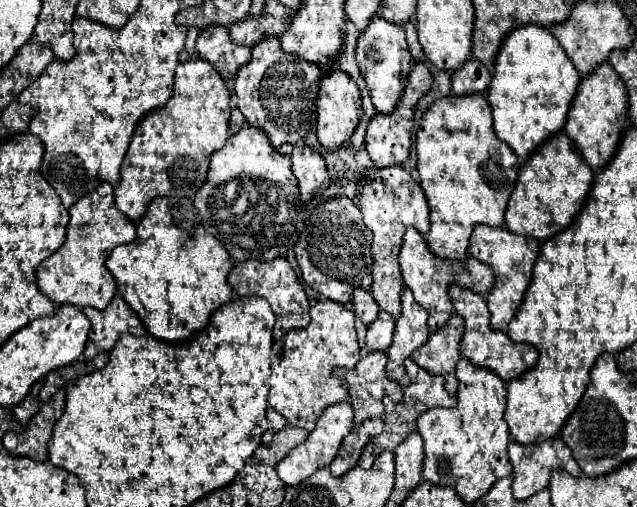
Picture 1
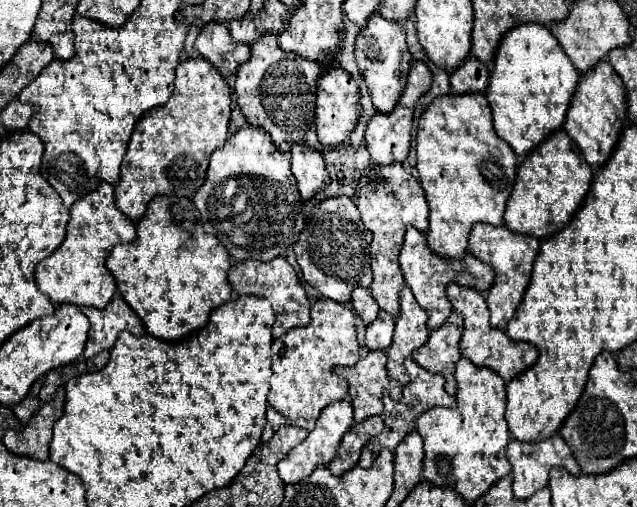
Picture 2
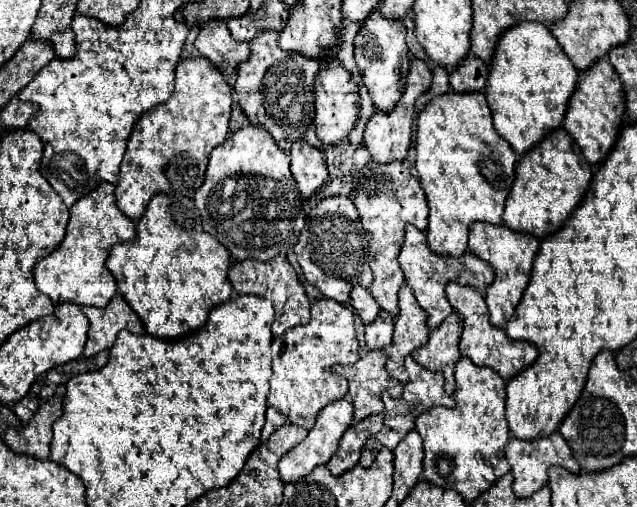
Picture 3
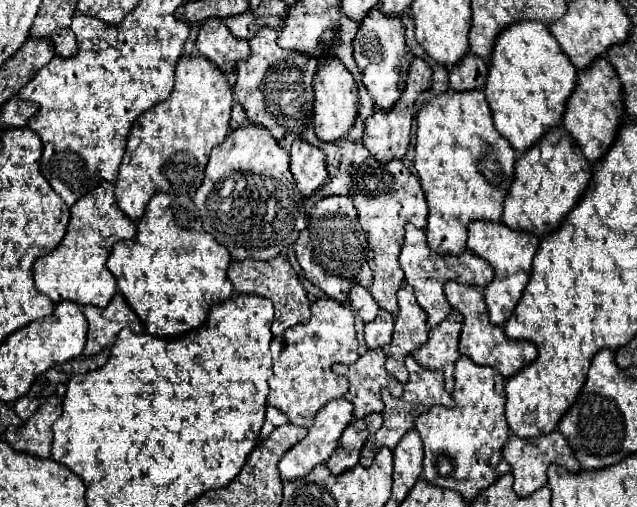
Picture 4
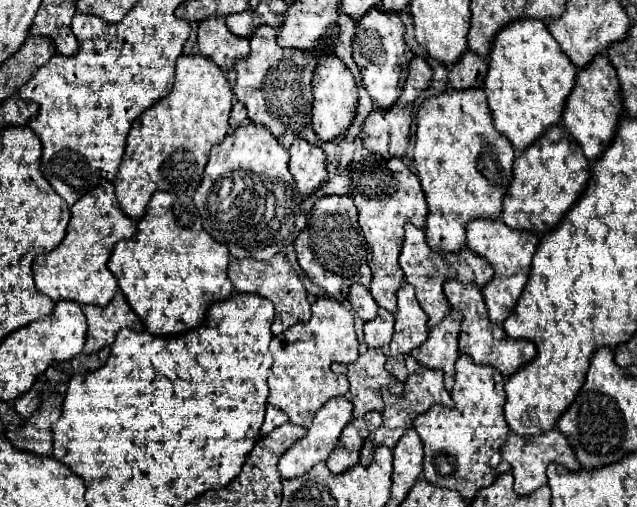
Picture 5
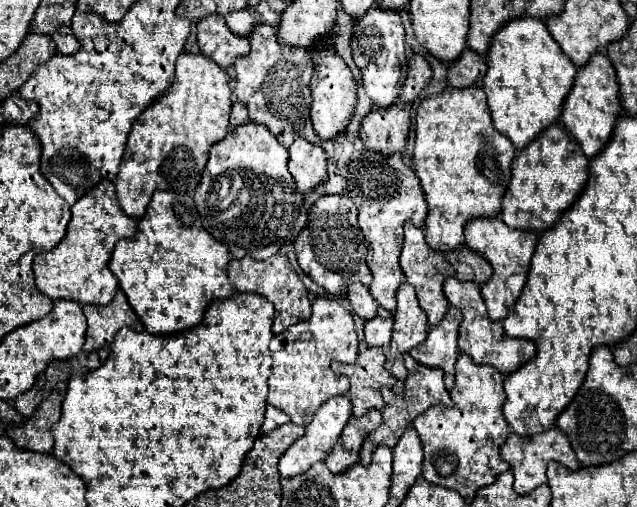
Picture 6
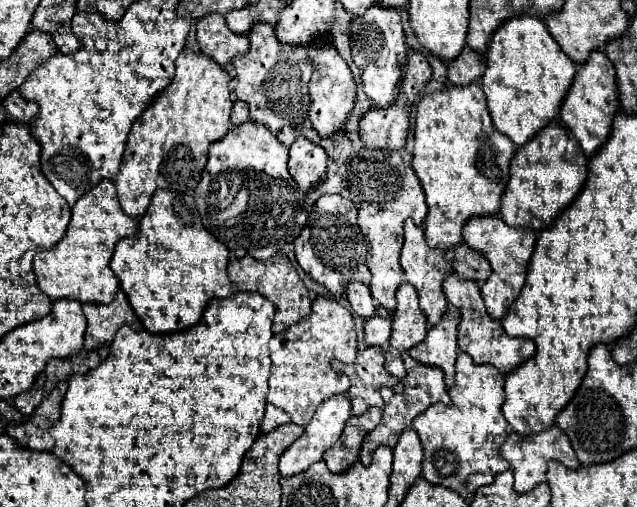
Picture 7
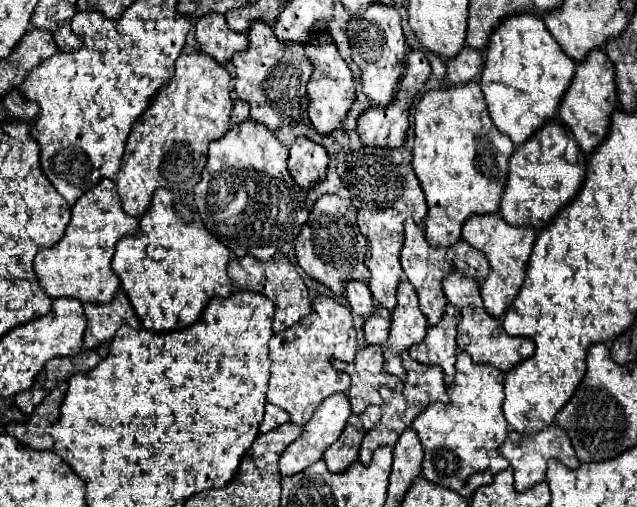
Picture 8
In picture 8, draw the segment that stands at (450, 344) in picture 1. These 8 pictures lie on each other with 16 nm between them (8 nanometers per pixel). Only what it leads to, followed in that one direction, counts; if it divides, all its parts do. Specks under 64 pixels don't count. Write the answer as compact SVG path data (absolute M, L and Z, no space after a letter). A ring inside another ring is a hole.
M452 304L446 306L446 312L442 320L428 328L426 338L412 346L408 354L422 364L440 364L444 370L446 386L452 386L454 382L454 362L456 362L456 326L460 322L458 308L452 308Z

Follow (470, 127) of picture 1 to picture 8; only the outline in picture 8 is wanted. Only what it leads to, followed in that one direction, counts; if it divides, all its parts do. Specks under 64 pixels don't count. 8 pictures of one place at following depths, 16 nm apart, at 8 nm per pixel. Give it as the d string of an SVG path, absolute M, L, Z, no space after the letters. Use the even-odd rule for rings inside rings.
M478 82L424 94L416 108L412 168L426 194L426 242L450 248L462 240L462 226L474 214L496 214L508 182L508 160L514 144L496 130Z

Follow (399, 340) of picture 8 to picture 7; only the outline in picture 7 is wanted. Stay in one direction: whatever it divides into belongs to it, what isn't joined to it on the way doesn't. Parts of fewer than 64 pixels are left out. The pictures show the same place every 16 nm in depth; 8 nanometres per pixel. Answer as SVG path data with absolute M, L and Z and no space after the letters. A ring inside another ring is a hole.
M408 282L400 284L396 298L398 298L398 306L392 314L392 318L394 318L392 338L388 342L388 354L386 354L384 366L392 376L404 380L406 368L404 368L400 354L418 346L426 338L428 322L426 322L424 312L418 306L418 296L416 296L412 284L408 284Z

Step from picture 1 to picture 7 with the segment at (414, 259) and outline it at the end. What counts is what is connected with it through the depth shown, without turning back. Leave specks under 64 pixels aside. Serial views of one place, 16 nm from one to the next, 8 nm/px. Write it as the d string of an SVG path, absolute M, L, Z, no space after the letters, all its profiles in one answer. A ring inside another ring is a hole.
M412 220L404 222L404 248L400 254L400 266L406 274L406 280L416 288L420 308L426 314L430 326L434 326L442 320L446 306L448 306L448 300L442 292L442 282L446 276L458 274L458 278L464 278L464 280L484 282L492 274L488 260L480 252L472 250L468 244L460 244L458 248L452 248L446 252L444 250L432 250L424 240L424 230L420 226L416 226Z

